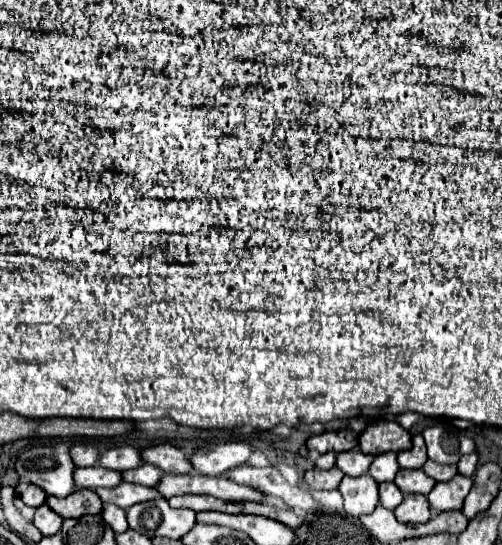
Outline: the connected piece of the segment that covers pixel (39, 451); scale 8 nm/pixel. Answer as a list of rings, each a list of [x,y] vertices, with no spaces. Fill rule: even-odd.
[[[48,446],[24,450],[16,460],[16,472],[50,496],[64,498],[74,492],[74,464],[66,452],[56,452]]]

